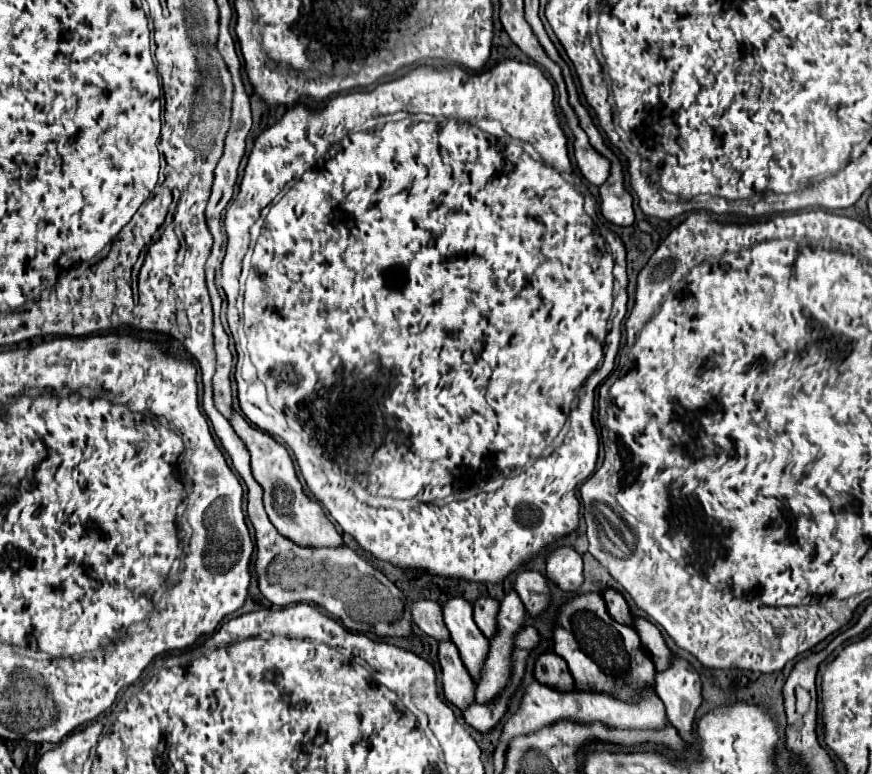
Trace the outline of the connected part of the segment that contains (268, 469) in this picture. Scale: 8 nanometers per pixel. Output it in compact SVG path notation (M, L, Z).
M239 412L231 414L229 424L233 426L235 434L243 440L243 444L245 444L249 456L251 456L253 478L263 488L263 504L265 504L265 510L267 510L267 516L269 516L271 524L283 536L287 536L293 542L303 544L303 546L339 546L339 544L343 544L341 534L325 518L323 508L317 502L311 502L305 496L303 486L301 486L301 482L297 478L297 472L295 472L295 464L293 464L289 452L285 450L285 446L281 446L279 442L275 442L263 430L251 426Z

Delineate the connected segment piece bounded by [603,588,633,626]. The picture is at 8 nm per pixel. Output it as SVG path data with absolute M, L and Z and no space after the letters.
M607 588L607 590L603 592L603 598L605 598L605 602L607 602L609 614L611 614L617 622L627 624L627 626L633 624L633 622L631 622L631 612L629 612L629 608L627 608L627 602L625 602L625 598L623 598L617 590Z

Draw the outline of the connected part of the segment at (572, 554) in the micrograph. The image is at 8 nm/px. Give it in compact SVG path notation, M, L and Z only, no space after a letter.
M557 546L547 552L547 578L561 590L579 590L583 584L583 560L573 546Z

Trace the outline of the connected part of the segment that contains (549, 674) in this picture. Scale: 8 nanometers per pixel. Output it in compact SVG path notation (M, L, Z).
M543 652L541 656L537 656L533 674L547 686L573 686L573 676L569 674L565 660L559 658L555 652Z

